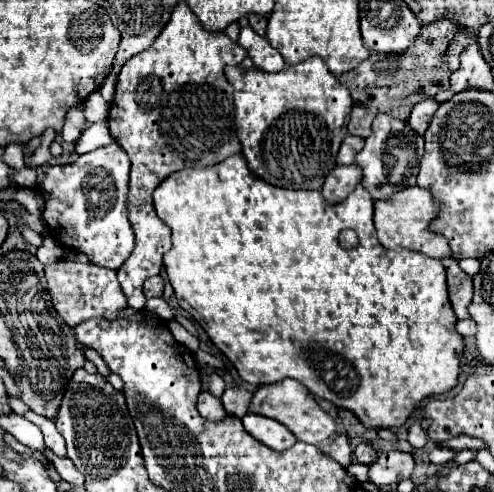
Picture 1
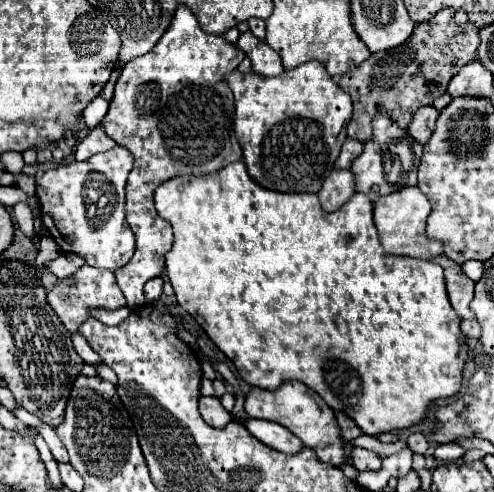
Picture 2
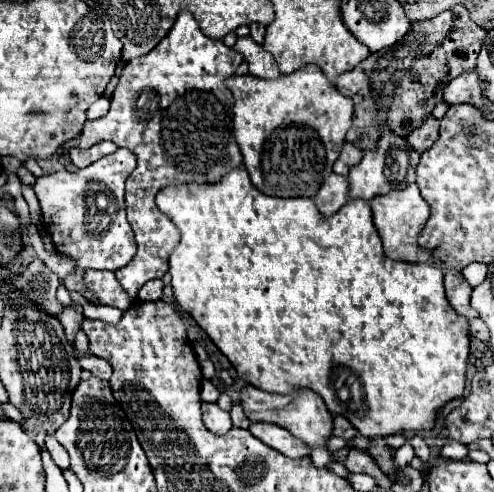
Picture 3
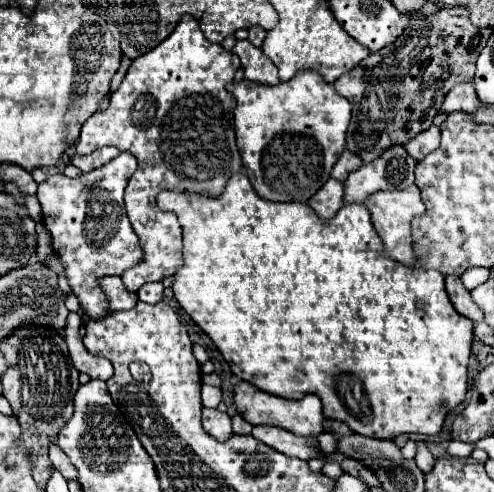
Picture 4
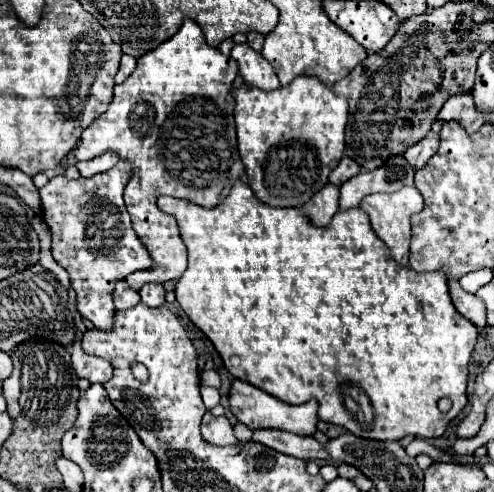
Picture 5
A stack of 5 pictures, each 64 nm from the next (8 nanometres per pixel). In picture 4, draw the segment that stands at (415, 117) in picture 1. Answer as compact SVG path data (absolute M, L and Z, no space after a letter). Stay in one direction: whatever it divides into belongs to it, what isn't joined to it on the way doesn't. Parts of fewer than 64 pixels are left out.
M432 124L428 130L416 134L412 140L408 140L408 142L406 142L406 150L408 150L408 154L410 154L412 158L422 160L428 152L436 150L438 144L440 144L440 128Z

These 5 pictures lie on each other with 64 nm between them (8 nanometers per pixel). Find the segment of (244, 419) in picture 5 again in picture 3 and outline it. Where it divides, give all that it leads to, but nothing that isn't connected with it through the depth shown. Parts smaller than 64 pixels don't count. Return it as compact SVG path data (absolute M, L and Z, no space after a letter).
M246 386L240 394L242 408L250 422L272 422L288 432L292 432L296 438L300 438L304 444L310 446L310 456L312 462L322 468L334 462L334 454L328 450L328 440L332 436L334 424L332 424L332 414L328 412L324 400L310 388L294 388L288 394L268 394L264 390L258 390L254 386Z

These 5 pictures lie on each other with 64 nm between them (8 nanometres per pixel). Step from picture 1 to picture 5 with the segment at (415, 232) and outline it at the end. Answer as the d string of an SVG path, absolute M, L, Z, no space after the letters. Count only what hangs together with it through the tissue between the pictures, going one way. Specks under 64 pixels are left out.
M406 186L398 192L386 194L386 192L378 192L378 194L370 194L360 202L360 208L364 208L364 212L370 216L372 228L378 234L378 238L388 246L390 256L400 264L400 266L408 266L408 246L410 246L410 216L422 212L424 202L422 202L422 194L418 192L416 186Z

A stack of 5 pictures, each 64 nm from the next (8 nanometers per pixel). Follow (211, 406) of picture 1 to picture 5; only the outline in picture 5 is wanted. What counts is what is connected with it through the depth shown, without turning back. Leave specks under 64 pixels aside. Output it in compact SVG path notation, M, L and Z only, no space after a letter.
M206 412L202 418L202 436L204 440L216 444L216 446L228 446L238 442L232 434L232 426L226 416L214 416L212 412Z

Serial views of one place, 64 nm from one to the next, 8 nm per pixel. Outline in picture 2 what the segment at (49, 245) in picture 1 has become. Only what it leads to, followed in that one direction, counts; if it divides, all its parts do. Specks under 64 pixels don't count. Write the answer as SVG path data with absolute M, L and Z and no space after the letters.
M42 236L40 238L40 252L38 252L38 258L34 264L42 270L46 266L46 262L54 260L58 254L60 254L60 250L56 250L56 242L50 236Z

